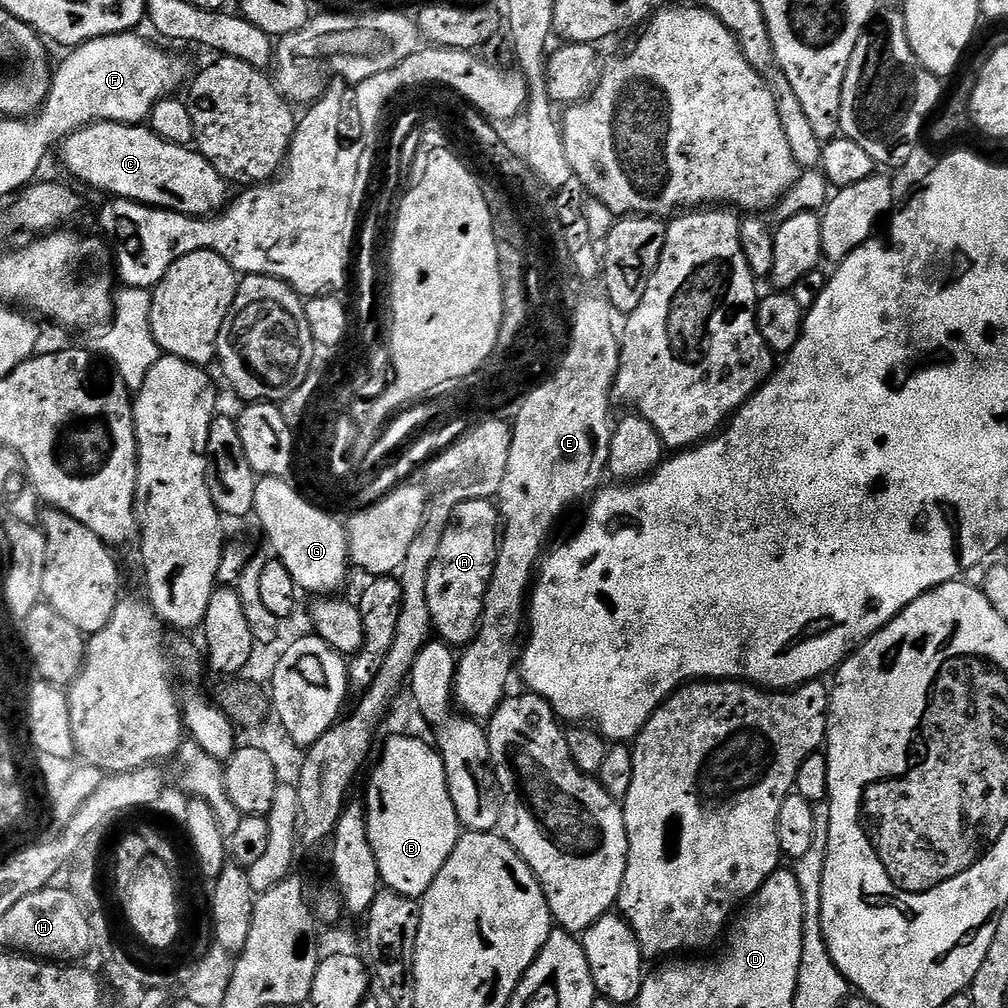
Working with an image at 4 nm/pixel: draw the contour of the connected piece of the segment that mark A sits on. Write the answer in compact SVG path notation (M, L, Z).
M467 500L452 511L442 546L426 578L426 602L430 606L432 627L443 643L466 646L476 636L484 609L484 595L496 565L501 528L498 508L492 500Z

